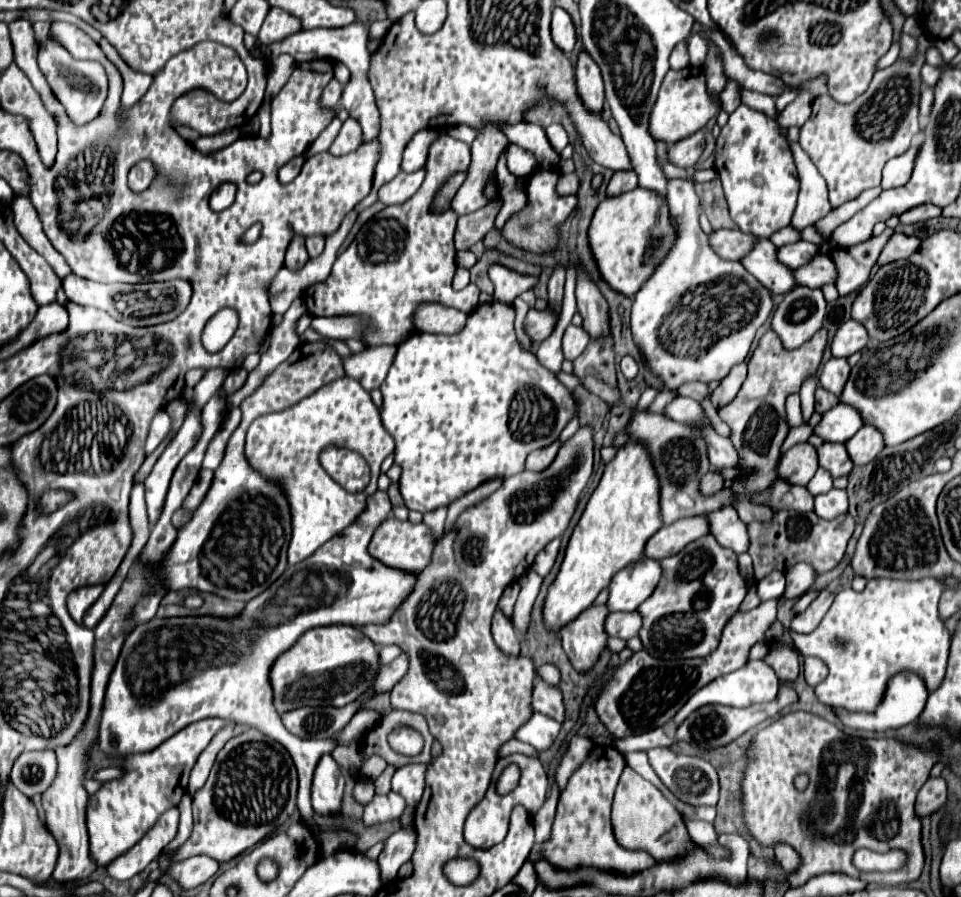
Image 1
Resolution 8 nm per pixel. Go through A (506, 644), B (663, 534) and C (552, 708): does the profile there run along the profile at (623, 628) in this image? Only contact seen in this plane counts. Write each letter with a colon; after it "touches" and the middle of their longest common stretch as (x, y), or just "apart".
A: apart
B: apart
C: apart

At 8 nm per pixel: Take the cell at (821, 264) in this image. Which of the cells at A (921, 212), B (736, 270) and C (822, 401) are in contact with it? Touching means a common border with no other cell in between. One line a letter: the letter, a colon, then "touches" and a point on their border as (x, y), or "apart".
A: apart
B: apart
C: apart

